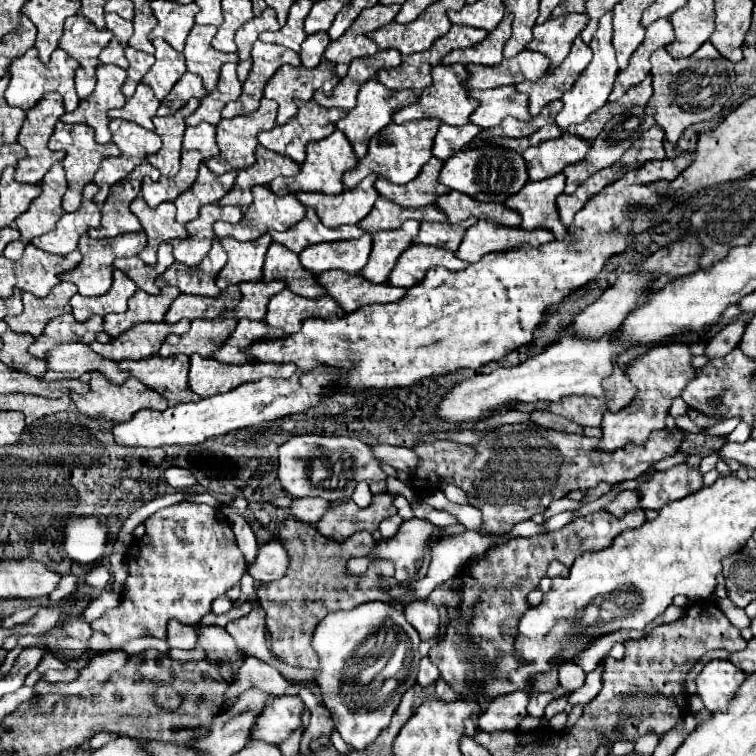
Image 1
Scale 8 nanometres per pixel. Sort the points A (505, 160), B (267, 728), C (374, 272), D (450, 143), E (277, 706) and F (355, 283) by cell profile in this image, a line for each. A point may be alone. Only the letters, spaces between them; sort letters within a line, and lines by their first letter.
A
B E
C
D
F

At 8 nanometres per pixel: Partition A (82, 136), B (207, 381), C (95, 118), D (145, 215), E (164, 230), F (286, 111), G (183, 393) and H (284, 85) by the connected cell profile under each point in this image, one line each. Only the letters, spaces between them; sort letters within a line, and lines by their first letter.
A
B
C
D E
F H
G

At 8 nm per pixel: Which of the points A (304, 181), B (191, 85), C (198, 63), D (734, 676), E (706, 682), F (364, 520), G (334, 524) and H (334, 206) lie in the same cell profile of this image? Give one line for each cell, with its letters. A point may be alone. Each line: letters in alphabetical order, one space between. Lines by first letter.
A
B
C
D E
F G
H

